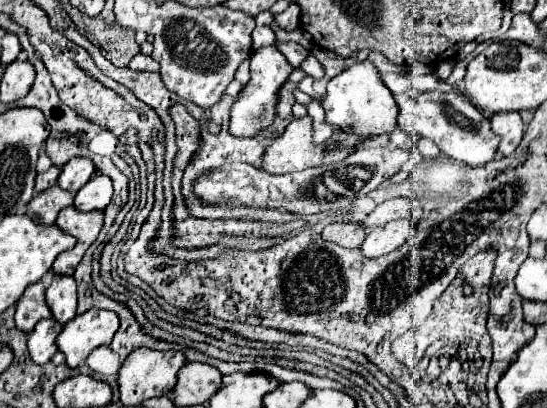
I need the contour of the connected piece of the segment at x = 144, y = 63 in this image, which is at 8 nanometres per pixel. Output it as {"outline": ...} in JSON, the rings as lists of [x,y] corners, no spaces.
{"outline":[[[137,54],[129,62],[129,68],[135,72],[159,72],[159,64],[151,56],[143,56],[143,54]]]}

